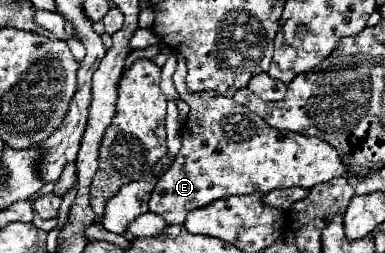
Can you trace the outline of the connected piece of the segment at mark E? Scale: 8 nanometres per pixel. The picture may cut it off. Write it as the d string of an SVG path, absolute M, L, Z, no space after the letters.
M177 55L177 59L173 83L191 111L183 125L181 151L173 165L159 177L149 199L149 211L161 213L169 225L181 225L189 211L229 195L265 193L283 187L311 189L333 177L347 175L347 165L329 143L293 131L263 129L263 119L231 97L223 97L215 91L187 91L185 59L181 55Z

